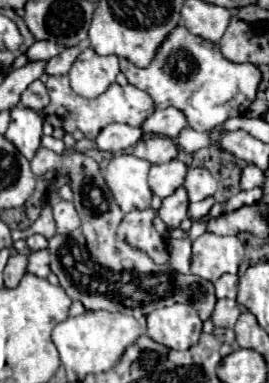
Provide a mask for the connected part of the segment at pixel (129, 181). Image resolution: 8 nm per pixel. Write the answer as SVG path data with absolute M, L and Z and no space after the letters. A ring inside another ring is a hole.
M134 155L114 157L104 169L104 179L114 201L124 213L150 209L152 191L148 187L150 163Z

